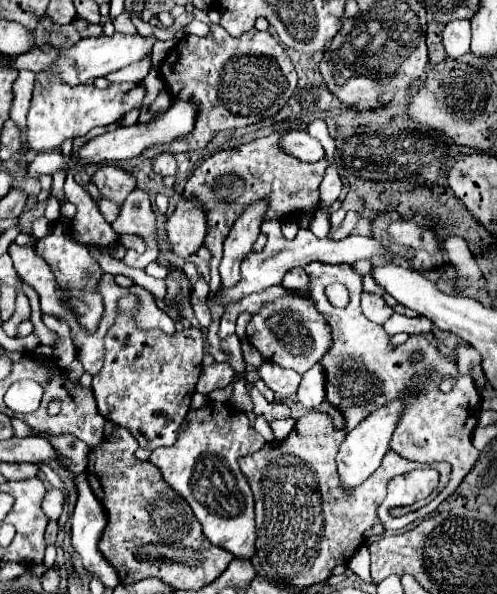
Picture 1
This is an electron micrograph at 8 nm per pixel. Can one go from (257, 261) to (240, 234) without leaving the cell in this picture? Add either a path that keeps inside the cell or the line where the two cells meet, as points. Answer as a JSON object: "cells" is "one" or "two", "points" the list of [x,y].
{"cells":"two","points":[[222,287],[228,290],[237,284],[241,279],[240,269],[243,260],[256,249]]}

